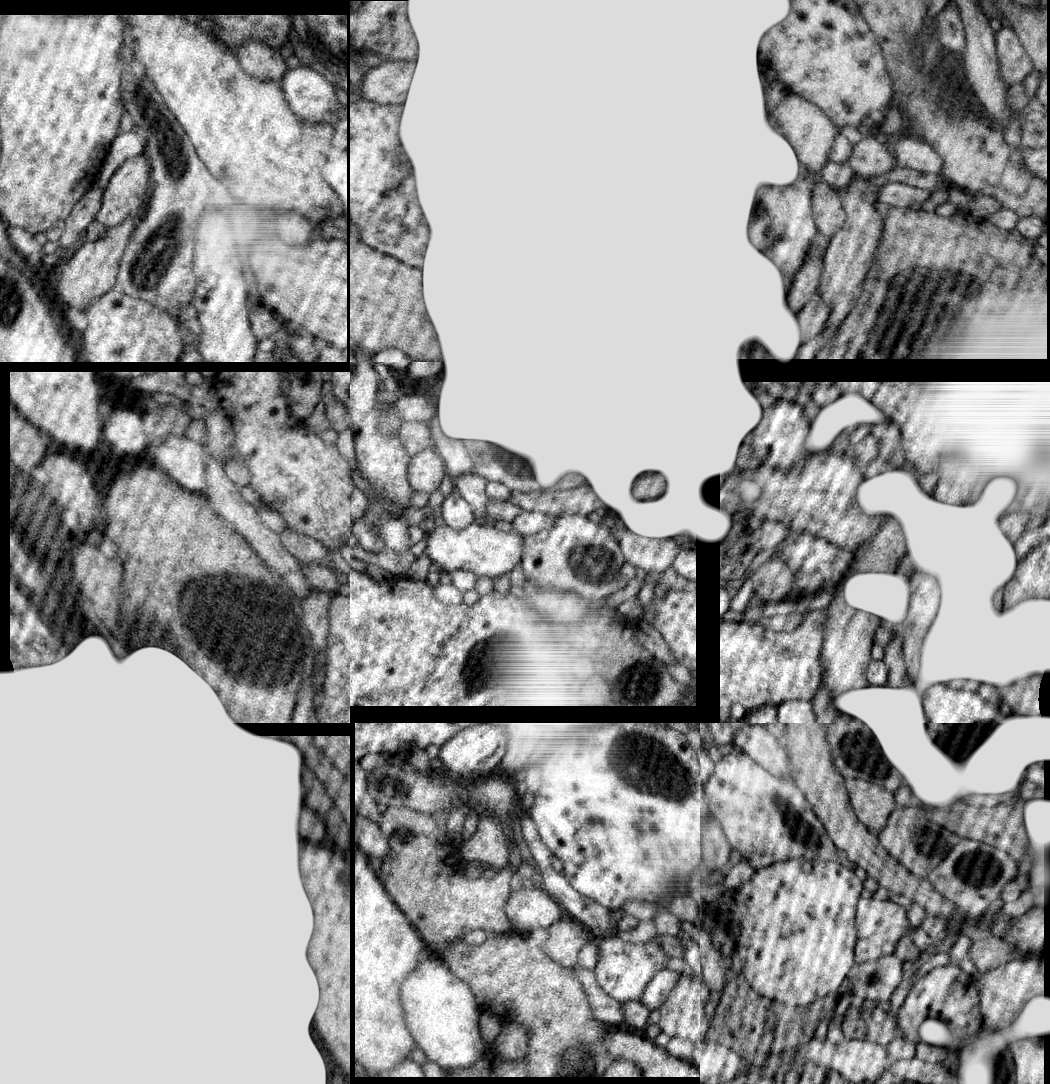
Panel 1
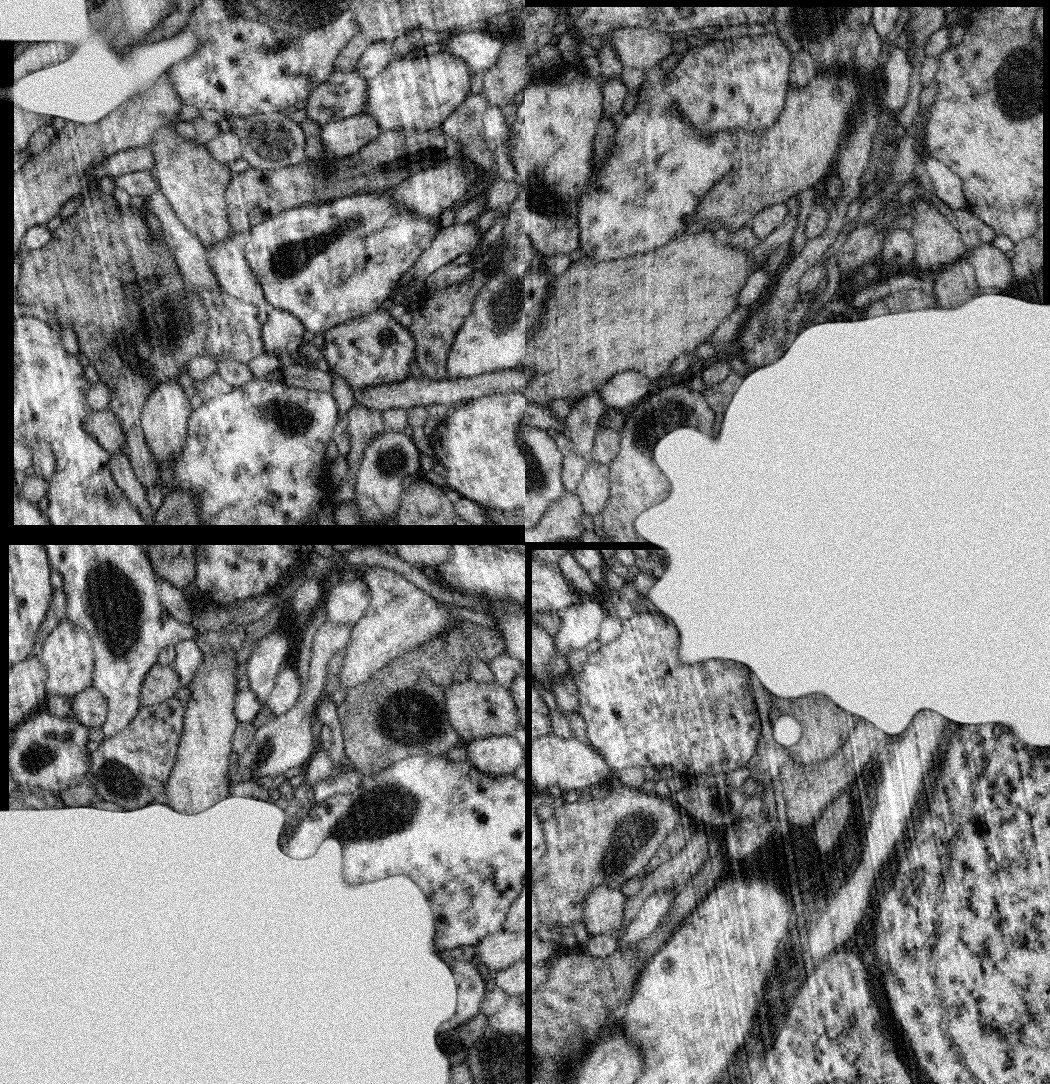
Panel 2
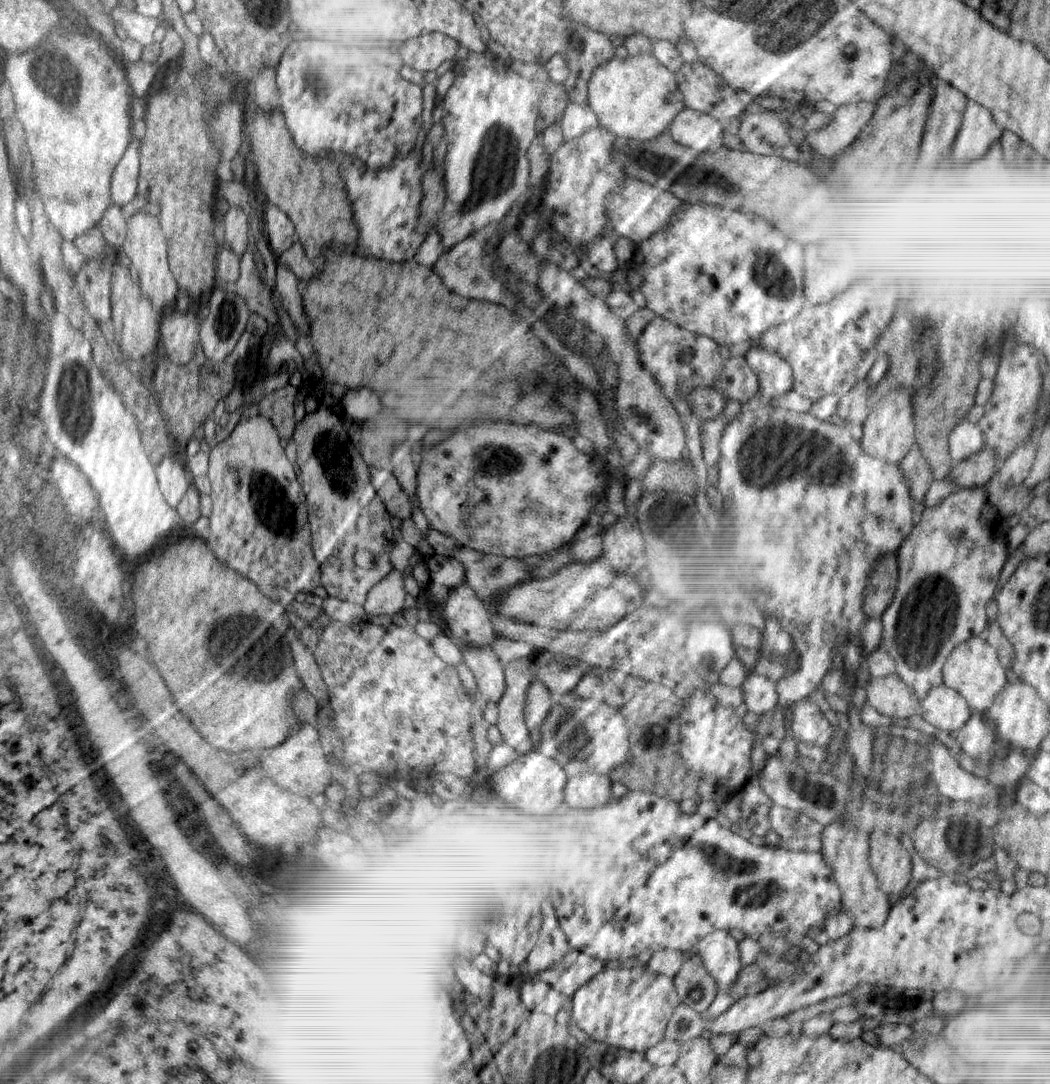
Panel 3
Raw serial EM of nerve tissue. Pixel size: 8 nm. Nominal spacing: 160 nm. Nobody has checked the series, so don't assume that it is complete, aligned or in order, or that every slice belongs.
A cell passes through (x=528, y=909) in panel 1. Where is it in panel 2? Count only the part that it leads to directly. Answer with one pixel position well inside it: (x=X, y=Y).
(x=504, y=948)

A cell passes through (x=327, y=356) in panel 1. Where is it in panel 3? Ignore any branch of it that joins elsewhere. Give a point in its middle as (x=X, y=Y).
(x=345, y=514)

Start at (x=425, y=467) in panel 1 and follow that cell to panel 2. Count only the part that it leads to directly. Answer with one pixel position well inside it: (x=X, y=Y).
(x=593, y=487)

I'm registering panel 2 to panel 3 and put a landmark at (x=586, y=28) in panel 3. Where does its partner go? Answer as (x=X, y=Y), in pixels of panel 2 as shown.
(x=463, y=31)

